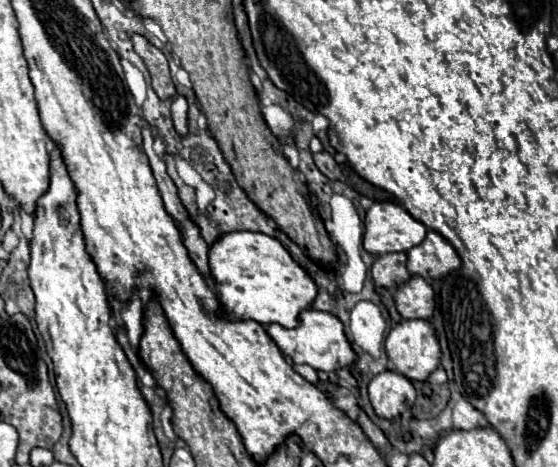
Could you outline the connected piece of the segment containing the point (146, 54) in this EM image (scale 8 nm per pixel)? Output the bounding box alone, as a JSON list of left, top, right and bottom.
[132,34,176,100]

